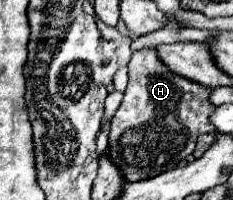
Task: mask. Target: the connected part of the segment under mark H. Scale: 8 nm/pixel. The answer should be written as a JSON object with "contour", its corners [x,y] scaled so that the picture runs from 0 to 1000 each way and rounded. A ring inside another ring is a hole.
{"contour":[[[665,240],[571,260],[554,310],[554,420],[528,510],[476,600],[468,660],[468,780],[545,910],[631,900],[751,840],[777,800],[828,770],[845,680],[880,660],[931,670],[923,640],[888,620],[888,570],[923,550],[897,510],[897,470],[906,450],[888,430],[734,360],[682,300]],[[682,590],[708,630],[614,640]]]}

